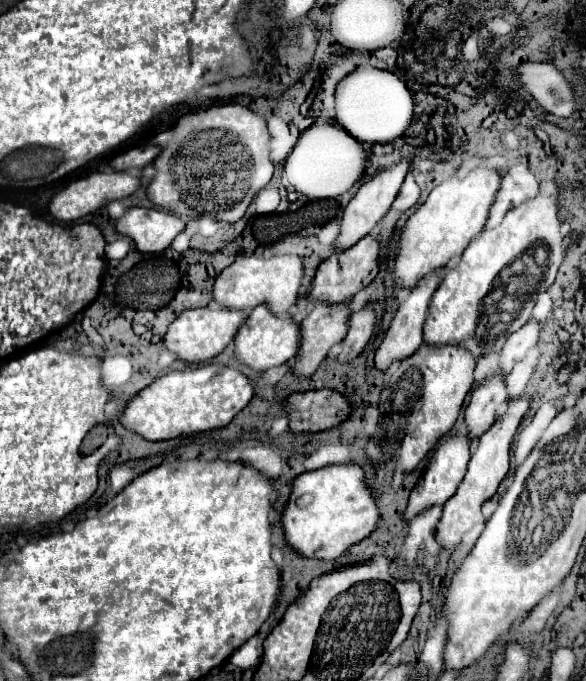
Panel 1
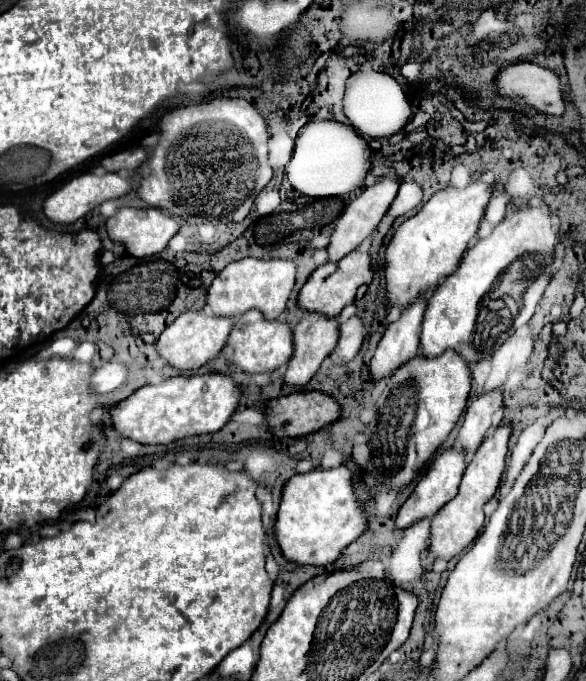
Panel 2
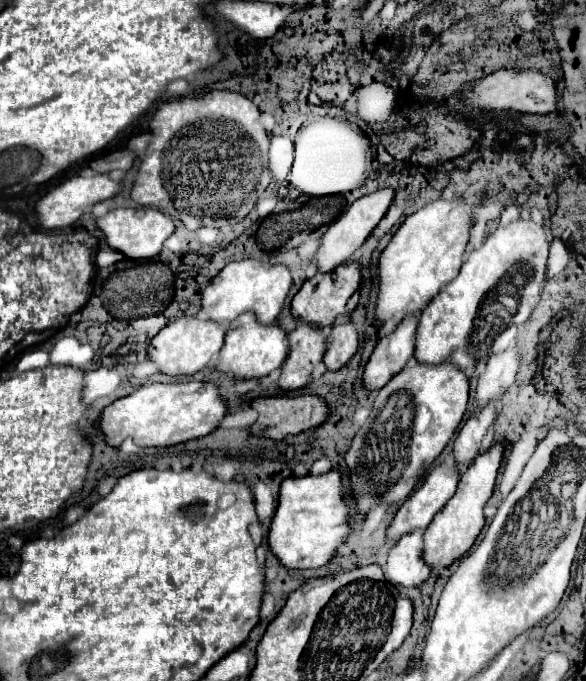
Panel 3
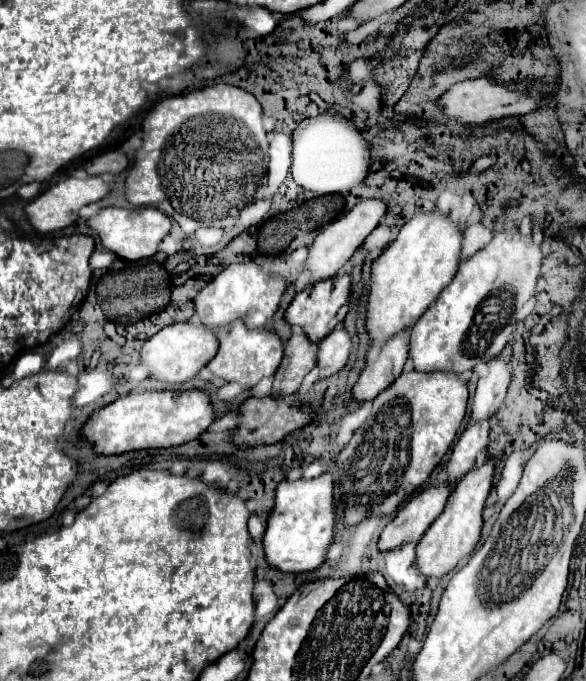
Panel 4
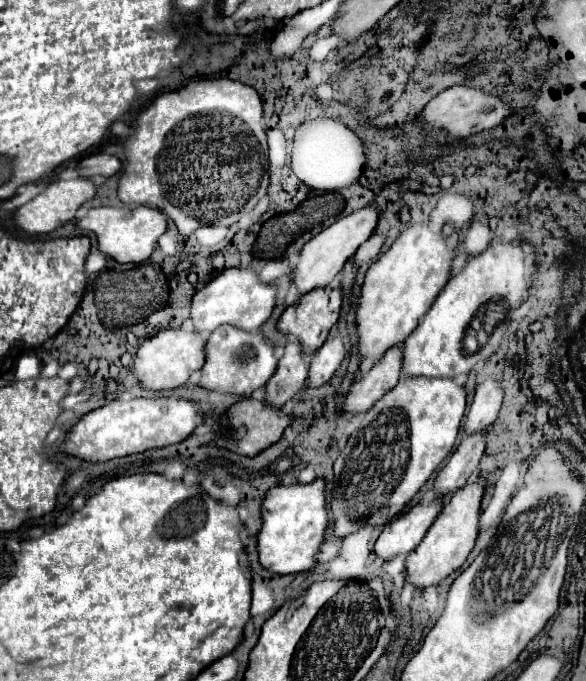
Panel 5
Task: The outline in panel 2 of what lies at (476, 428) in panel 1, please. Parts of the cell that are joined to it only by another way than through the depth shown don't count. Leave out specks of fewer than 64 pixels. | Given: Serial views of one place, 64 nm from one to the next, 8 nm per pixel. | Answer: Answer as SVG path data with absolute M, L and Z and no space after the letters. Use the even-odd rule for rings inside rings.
M500 390L480 394L468 406L462 428L458 432L458 442L460 442L462 450L466 450L466 452L476 452L478 450L478 446L484 440L486 430L492 424L494 412L498 412L500 408L502 408L502 392Z

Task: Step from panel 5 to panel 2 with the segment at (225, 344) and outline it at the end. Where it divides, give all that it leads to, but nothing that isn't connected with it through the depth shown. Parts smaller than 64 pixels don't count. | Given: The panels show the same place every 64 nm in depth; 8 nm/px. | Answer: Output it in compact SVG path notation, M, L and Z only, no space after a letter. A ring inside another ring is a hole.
M248 310L246 314L242 314L234 322L226 346L232 352L228 362L232 366L240 368L242 372L248 372L248 374L270 372L270 370L276 370L276 368L284 366L290 360L290 356L294 352L292 328L286 322L282 322L282 320L272 320L272 322L266 320L258 310Z

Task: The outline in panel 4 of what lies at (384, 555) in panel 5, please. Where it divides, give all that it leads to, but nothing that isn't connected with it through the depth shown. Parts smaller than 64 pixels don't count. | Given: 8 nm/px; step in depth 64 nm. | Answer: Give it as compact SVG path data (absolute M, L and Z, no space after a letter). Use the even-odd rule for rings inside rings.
M442 480L436 486L424 488L420 494L410 498L396 514L392 522L380 534L378 550L390 552L404 544L418 542L428 526L436 520L436 516L444 510L450 492L454 490L452 484L444 484Z

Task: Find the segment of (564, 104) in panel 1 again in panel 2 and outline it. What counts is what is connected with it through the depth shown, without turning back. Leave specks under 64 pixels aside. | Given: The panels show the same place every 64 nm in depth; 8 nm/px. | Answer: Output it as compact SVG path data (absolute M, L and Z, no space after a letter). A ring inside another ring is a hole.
M514 64L506 66L496 76L496 88L500 96L508 96L514 102L524 102L546 114L564 114L564 100L558 76L538 64Z

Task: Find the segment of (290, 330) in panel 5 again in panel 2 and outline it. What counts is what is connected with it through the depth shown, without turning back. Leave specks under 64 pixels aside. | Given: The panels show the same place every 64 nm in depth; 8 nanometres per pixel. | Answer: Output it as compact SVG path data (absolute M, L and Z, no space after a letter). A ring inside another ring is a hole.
M354 250L348 256L344 256L340 262L326 262L322 264L304 284L304 288L298 294L298 308L306 312L318 312L326 318L334 318L342 312L344 306L352 304L356 298L356 292L360 286L368 286L372 280L370 270L370 254L362 250Z

